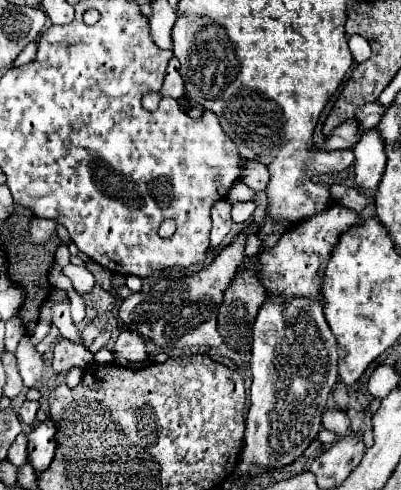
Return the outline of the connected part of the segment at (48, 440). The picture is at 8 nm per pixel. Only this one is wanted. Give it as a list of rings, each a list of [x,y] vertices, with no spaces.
[[[46,419],[44,423],[36,423],[32,433],[28,435],[28,461],[30,465],[42,473],[54,459],[56,451],[56,427],[52,419]]]

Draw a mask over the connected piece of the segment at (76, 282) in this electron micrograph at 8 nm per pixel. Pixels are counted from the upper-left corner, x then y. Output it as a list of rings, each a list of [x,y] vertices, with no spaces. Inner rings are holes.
[[[69,263],[62,271],[72,279],[72,285],[74,285],[74,289],[76,289],[78,295],[83,296],[92,291],[92,287],[94,287],[96,281],[92,279],[94,275],[92,275],[88,269],[82,269],[80,266],[75,266]]]

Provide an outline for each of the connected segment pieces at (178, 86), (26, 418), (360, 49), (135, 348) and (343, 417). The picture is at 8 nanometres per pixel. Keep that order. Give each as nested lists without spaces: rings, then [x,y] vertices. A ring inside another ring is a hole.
[[[172,57],[170,59],[170,65],[168,65],[168,73],[166,73],[166,79],[164,79],[164,89],[162,93],[172,97],[172,99],[180,99],[182,97],[182,91],[184,91],[184,81],[178,73],[178,59]]]
[[[24,401],[18,415],[20,415],[20,421],[26,423],[26,425],[34,425],[34,419],[36,419],[36,411],[38,411],[38,401]]]
[[[352,35],[350,37],[350,51],[352,51],[352,57],[356,63],[362,63],[370,57],[370,43],[360,37],[360,35]]]
[[[122,329],[120,337],[116,339],[112,353],[116,355],[116,363],[124,365],[130,361],[142,361],[144,357],[148,357],[146,351],[146,341],[142,341],[142,337],[138,337],[138,333],[130,333],[128,329]]]
[[[328,409],[324,413],[324,421],[322,423],[324,423],[324,429],[334,431],[340,437],[346,435],[346,431],[350,429],[350,417],[342,409]]]

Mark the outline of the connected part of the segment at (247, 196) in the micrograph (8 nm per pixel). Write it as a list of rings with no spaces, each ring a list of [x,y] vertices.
[[[242,181],[238,185],[234,185],[234,189],[228,193],[228,201],[234,205],[234,203],[240,203],[240,201],[254,201],[256,197],[256,191],[250,189],[248,185],[244,185]]]

